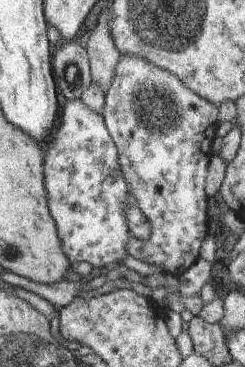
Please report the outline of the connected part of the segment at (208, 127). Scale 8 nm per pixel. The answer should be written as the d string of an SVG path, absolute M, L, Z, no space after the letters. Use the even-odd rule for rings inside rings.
M120 54L115 66L115 72L112 80L103 95L103 108L100 115L103 118L104 127L106 127L112 144L117 150L117 161L120 167L120 174L128 187L131 201L138 206L139 211L148 221L148 239L142 240L141 254L144 262L155 266L161 270L161 273L167 273L174 276L180 275L186 269L189 269L199 258L199 248L202 244L204 235L207 235L207 220L209 219L207 209L207 196L204 191L206 180L206 167L208 166L209 157L212 153L211 144L215 137L217 123L217 109L212 103L197 97L188 87L183 86L174 75L154 67L148 61L133 54Z

